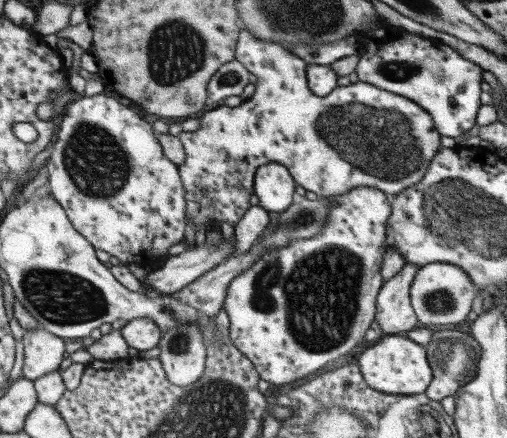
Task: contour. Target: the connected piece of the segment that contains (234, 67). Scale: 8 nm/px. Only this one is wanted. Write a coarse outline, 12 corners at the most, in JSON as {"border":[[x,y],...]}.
{"border":[[236,57],[210,81],[207,105],[241,96],[251,71]]}

